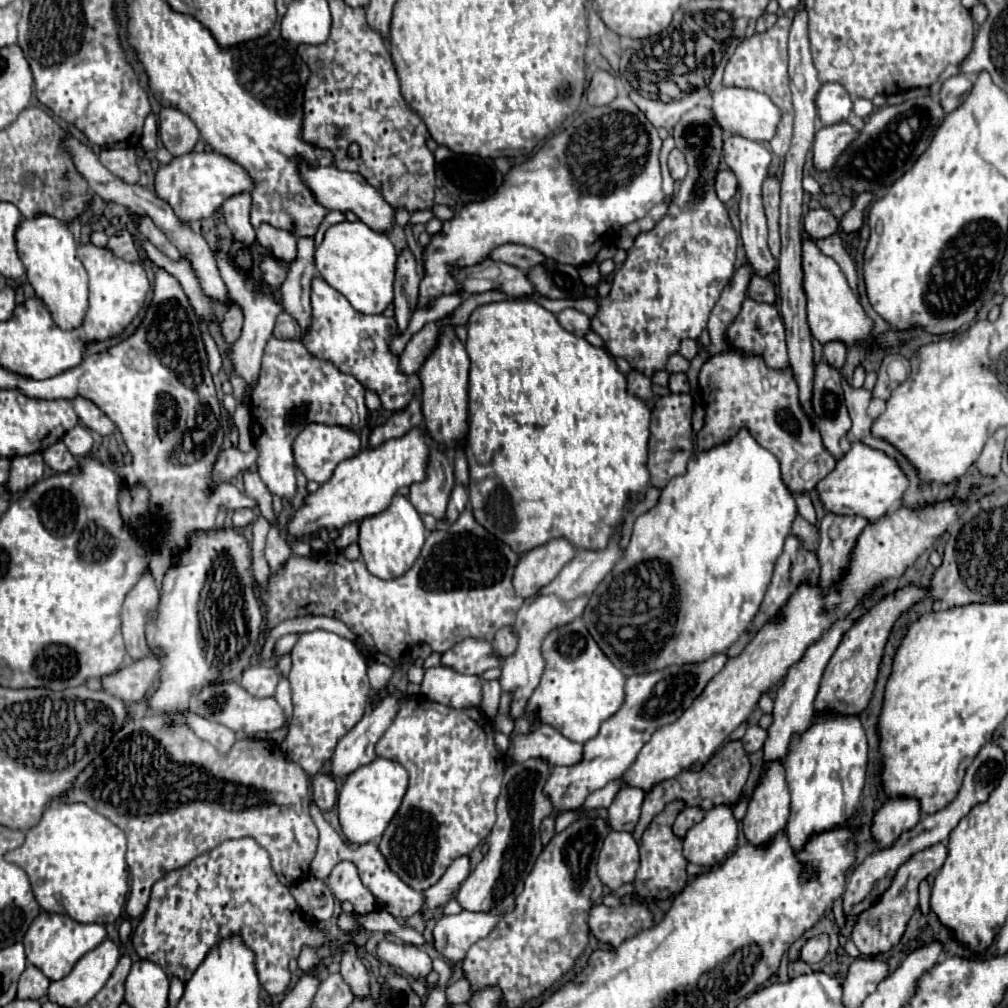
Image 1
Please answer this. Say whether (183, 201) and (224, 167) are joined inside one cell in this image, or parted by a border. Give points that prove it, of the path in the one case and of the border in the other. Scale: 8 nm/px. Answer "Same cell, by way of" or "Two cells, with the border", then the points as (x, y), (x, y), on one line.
Same cell, by way of (207, 190), (210, 176)

